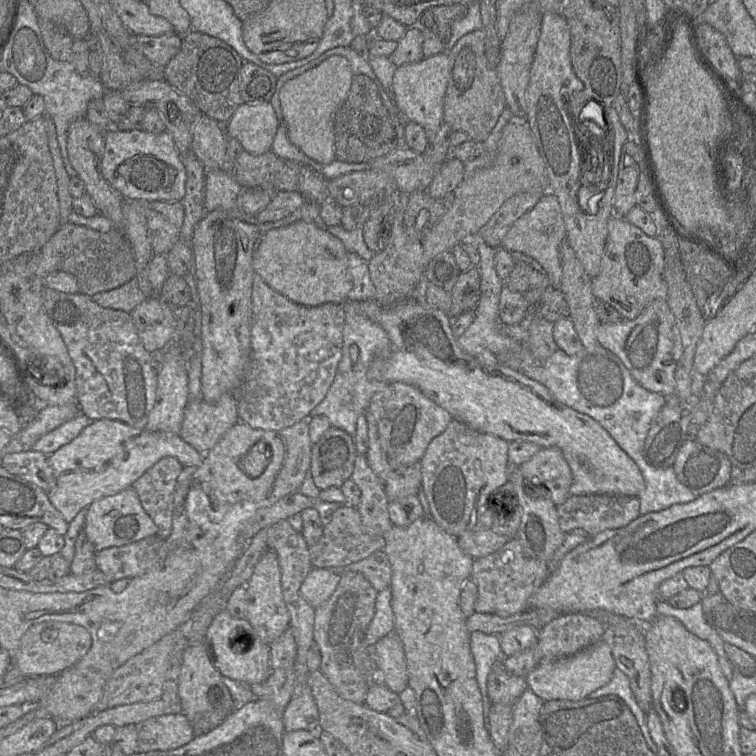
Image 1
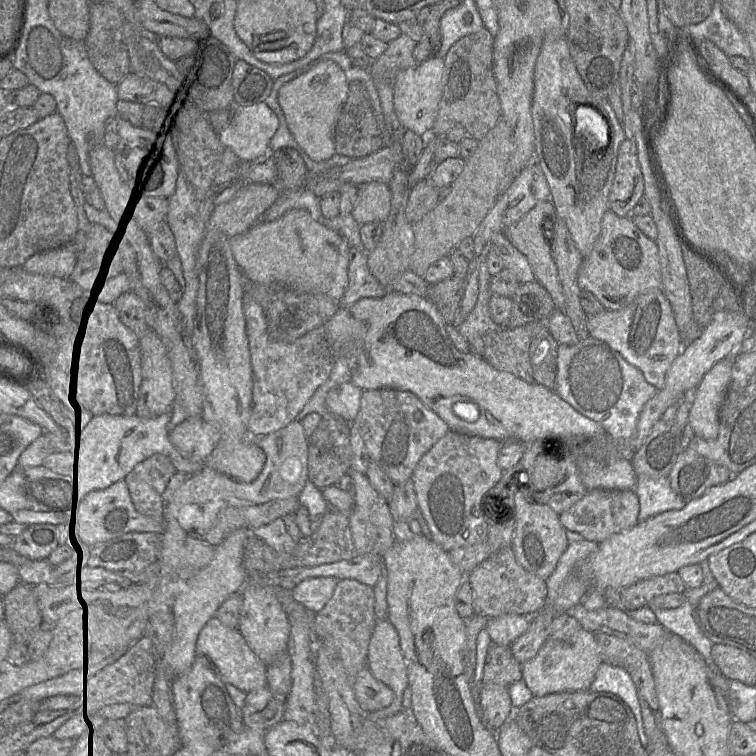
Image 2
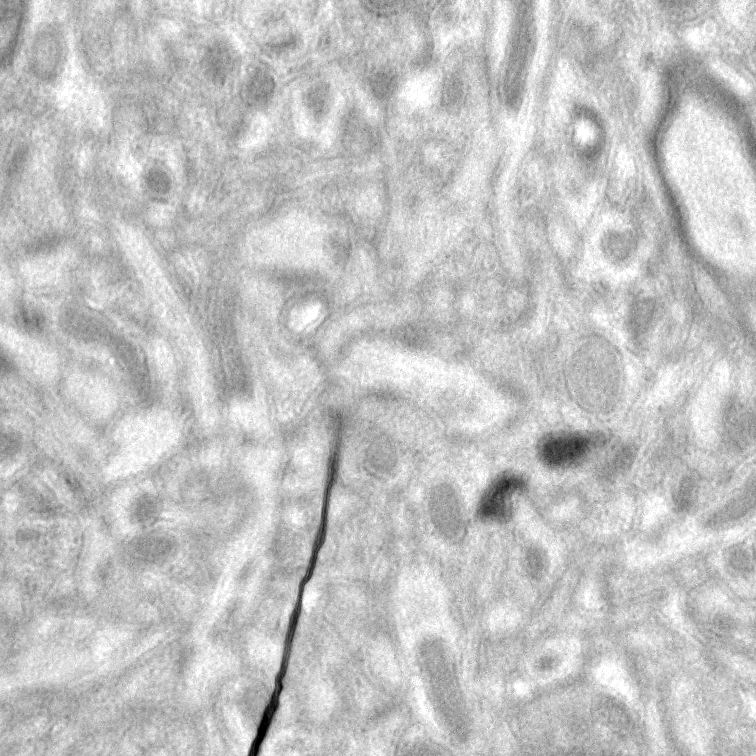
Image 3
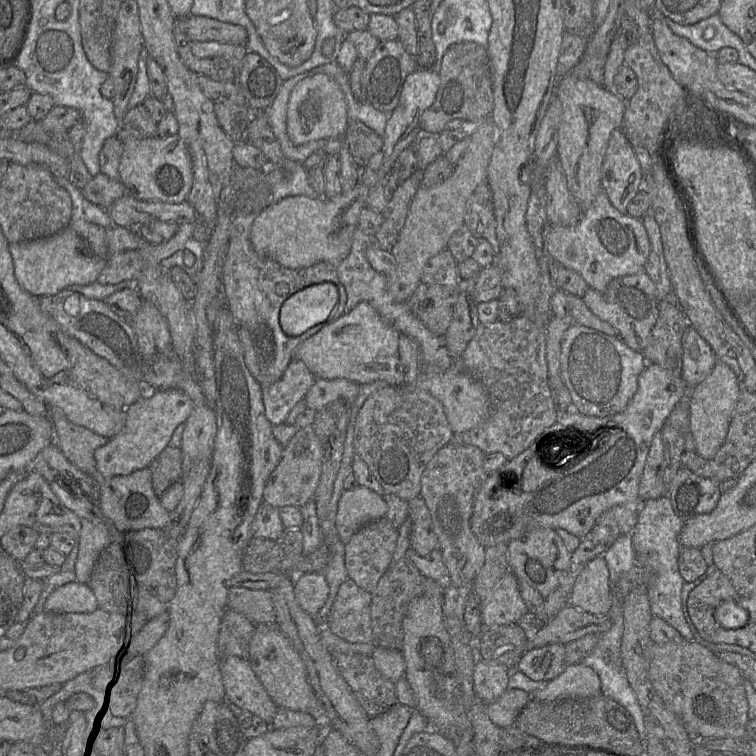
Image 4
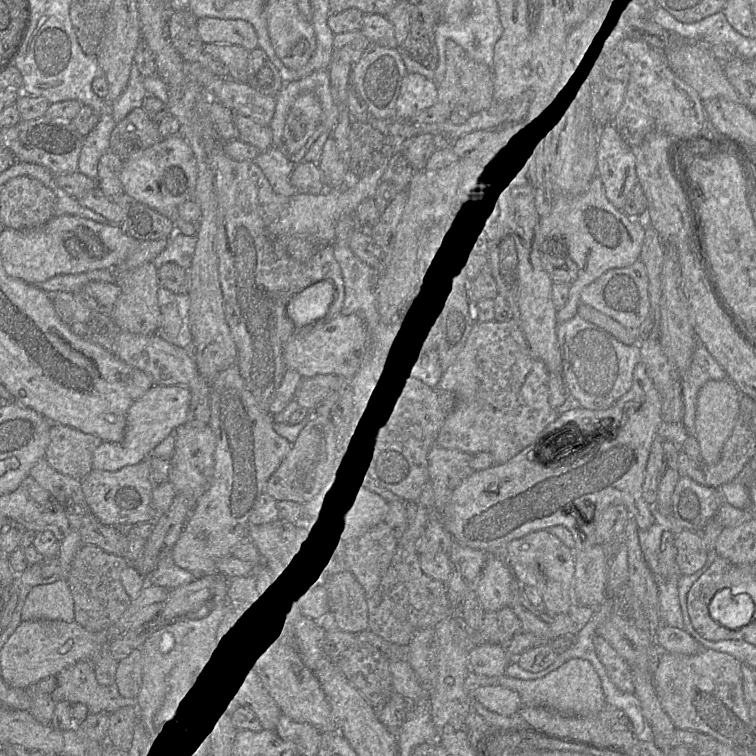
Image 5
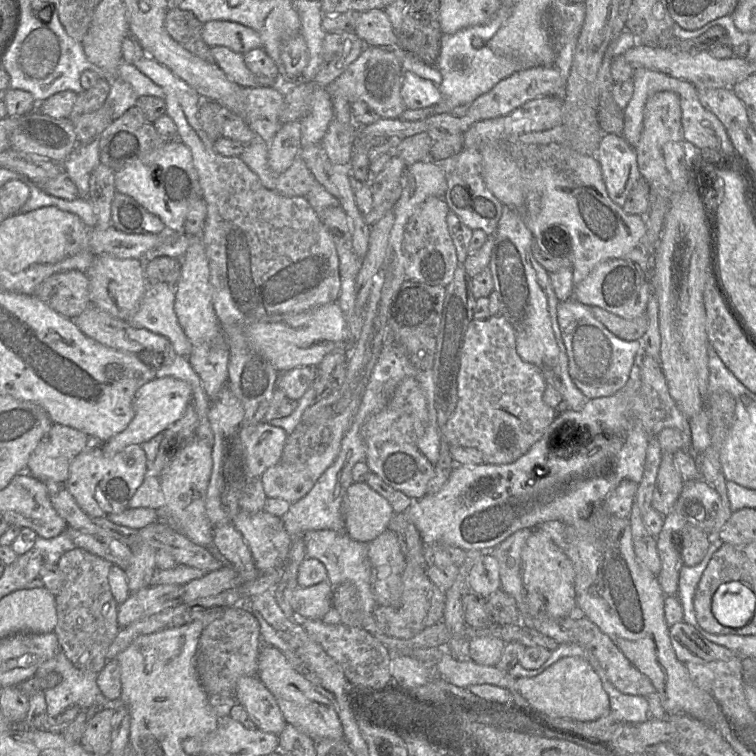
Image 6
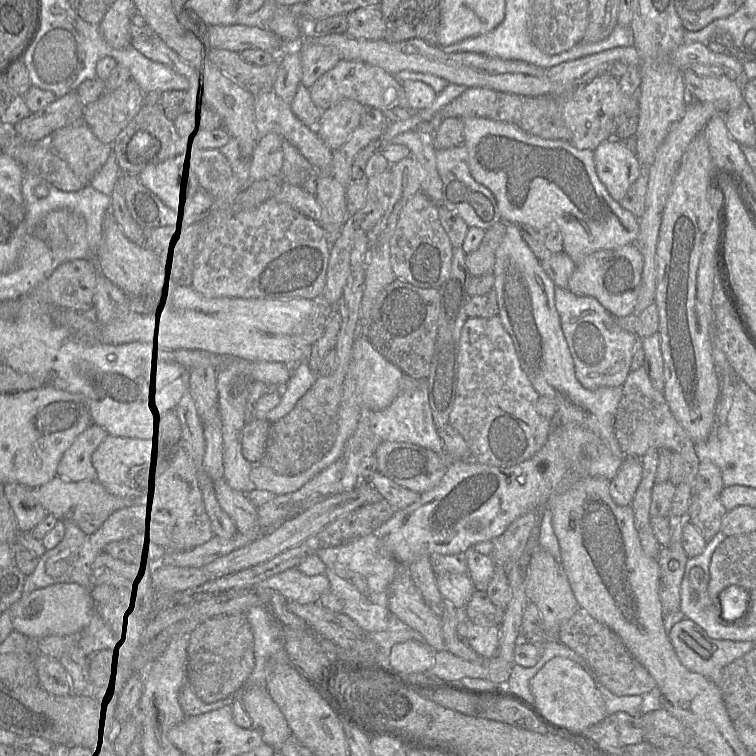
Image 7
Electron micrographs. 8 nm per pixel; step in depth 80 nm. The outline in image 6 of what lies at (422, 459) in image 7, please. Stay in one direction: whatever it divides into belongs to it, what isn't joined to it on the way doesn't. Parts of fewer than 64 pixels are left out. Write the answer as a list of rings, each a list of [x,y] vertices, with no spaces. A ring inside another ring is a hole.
[[[407,377],[397,385],[385,408],[369,417],[361,429],[367,445],[365,462],[370,472],[413,500],[425,495],[427,485],[435,474],[435,465],[416,445],[424,434],[428,422],[425,393],[416,379]]]

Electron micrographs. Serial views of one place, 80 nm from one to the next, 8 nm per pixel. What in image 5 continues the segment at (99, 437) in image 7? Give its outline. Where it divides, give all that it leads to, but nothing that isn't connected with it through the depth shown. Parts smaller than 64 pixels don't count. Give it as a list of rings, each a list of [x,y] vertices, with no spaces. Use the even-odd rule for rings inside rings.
[[[50,424],[50,442],[44,459],[63,475],[79,479],[84,477],[91,471],[93,451],[102,440],[70,426]]]

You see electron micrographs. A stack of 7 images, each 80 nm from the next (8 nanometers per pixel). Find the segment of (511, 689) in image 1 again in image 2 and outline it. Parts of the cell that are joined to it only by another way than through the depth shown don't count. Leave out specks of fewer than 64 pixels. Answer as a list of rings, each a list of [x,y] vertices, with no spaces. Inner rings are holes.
[[[491,643],[487,650],[483,683],[509,687],[523,679],[521,664],[514,658],[510,646]]]

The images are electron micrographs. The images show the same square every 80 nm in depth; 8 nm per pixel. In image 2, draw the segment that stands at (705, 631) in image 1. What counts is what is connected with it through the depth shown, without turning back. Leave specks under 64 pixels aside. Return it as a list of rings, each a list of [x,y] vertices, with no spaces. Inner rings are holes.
[[[688,602],[677,608],[653,610],[657,622],[667,631],[678,635],[692,645],[706,663],[713,662],[711,649],[713,643],[708,639],[695,620],[695,606]]]

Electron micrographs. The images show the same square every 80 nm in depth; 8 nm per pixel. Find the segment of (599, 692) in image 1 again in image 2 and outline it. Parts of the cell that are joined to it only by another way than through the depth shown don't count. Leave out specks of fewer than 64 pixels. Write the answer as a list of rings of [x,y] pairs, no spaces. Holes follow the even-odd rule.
[[[602,662],[589,689],[592,692],[612,693],[629,706],[636,720],[640,742],[647,749],[649,743],[644,731],[641,708],[635,685],[628,672],[621,667]]]

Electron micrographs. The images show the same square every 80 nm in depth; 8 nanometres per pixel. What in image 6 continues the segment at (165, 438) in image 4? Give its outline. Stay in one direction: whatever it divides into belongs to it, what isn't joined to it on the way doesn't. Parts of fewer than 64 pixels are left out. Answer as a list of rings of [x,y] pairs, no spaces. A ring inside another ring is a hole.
[[[174,377],[157,378],[141,387],[134,399],[135,416],[128,428],[105,442],[99,442],[102,453],[112,457],[132,444],[143,444],[153,437],[163,434],[170,426],[178,422],[185,414],[187,407],[193,405],[193,394],[190,386],[183,380]]]

